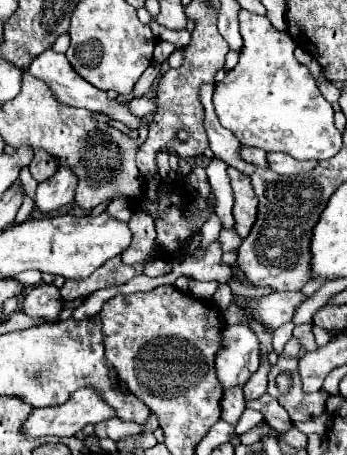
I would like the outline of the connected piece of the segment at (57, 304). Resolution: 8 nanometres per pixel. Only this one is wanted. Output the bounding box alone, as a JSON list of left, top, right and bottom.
[23,282,61,322]

